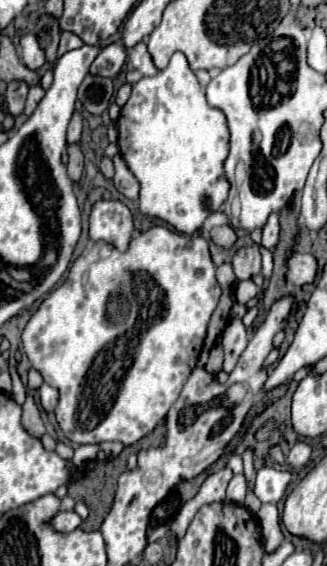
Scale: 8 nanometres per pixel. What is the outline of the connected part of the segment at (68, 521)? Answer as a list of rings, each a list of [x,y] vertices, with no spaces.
[[[69,511],[69,513],[57,513],[55,519],[53,519],[53,527],[61,533],[71,533],[75,531],[77,527],[81,525],[81,517],[75,513],[75,511]]]

